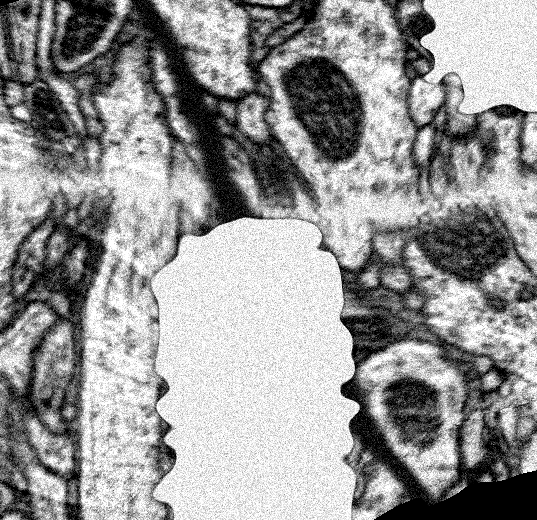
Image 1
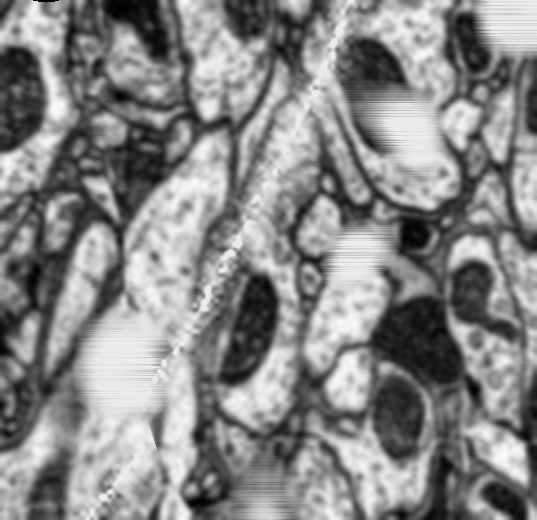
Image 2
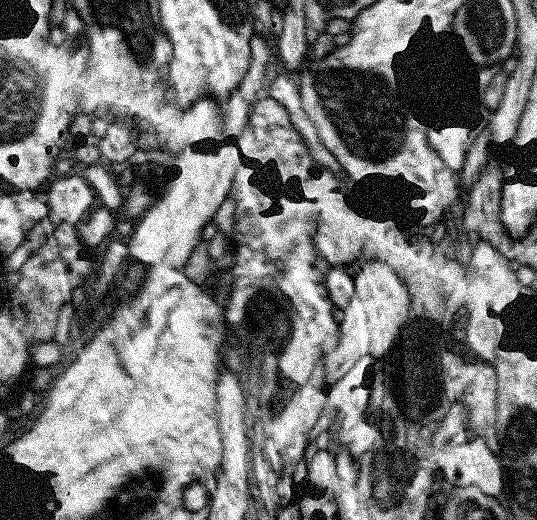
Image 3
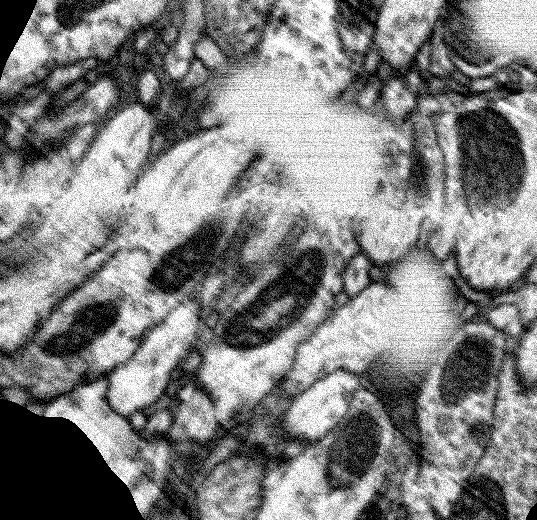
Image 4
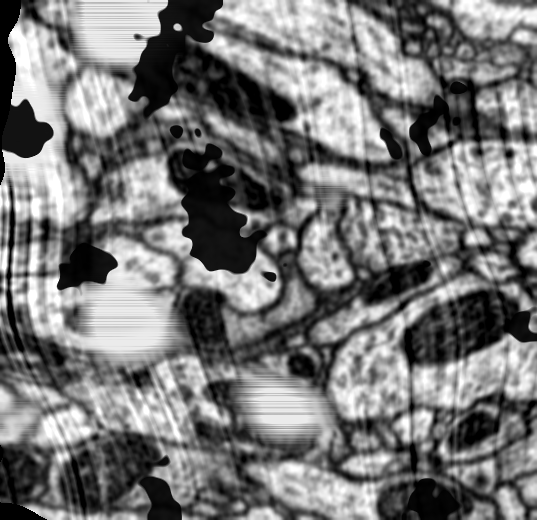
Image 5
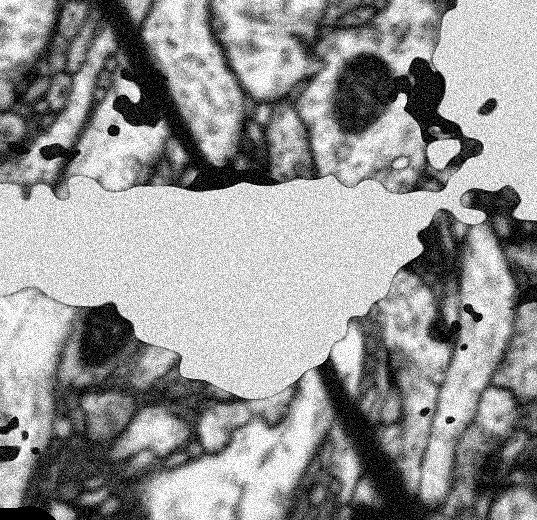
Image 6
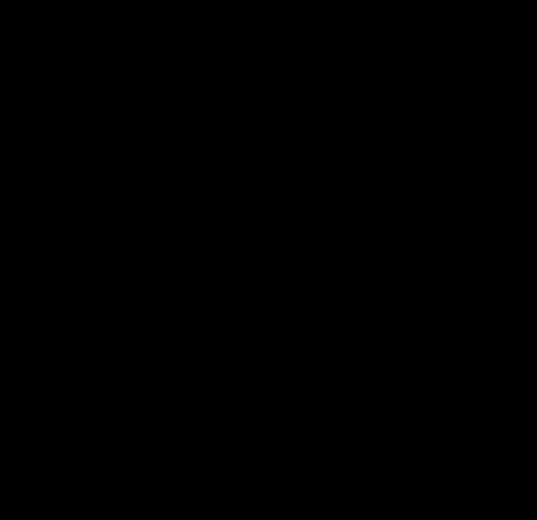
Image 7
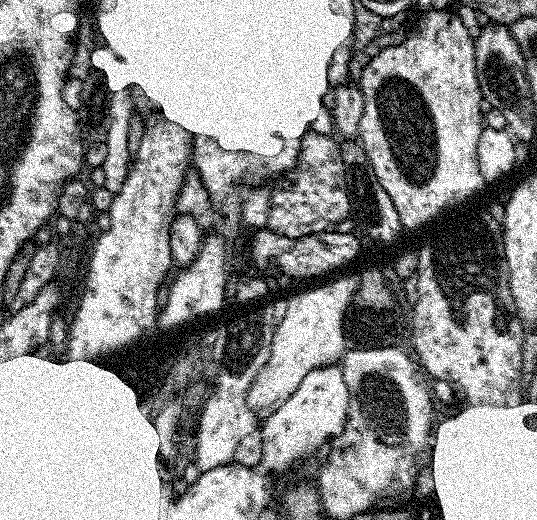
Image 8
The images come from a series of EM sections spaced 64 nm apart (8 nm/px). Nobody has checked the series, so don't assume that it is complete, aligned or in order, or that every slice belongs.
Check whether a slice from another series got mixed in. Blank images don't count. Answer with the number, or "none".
none

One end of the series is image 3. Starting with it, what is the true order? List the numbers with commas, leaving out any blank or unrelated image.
3, 2, 4, 5, 8, 1, 6

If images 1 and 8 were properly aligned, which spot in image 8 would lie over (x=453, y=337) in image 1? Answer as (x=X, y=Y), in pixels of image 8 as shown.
(x=420, y=351)

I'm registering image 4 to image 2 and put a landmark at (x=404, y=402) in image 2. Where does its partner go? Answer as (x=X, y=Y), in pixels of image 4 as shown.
(x=364, y=440)

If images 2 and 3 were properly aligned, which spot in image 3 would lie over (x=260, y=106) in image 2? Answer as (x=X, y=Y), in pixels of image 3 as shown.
(x=240, y=98)

